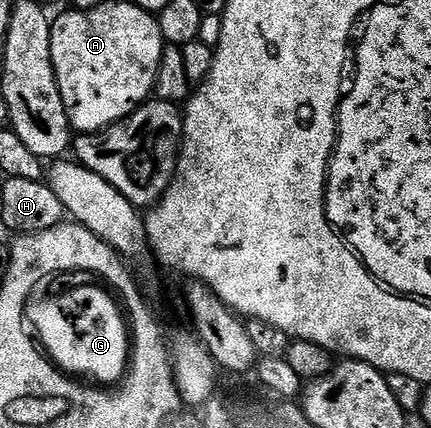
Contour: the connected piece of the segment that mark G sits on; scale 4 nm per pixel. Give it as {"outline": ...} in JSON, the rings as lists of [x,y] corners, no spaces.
{"outline":[[[98,287],[78,288],[74,293],[74,309],[71,307],[68,300],[56,297],[32,301],[25,308],[25,318],[49,358],[61,370],[84,373],[106,385],[117,384],[125,376],[130,357],[125,316],[123,319],[115,301]]]}

